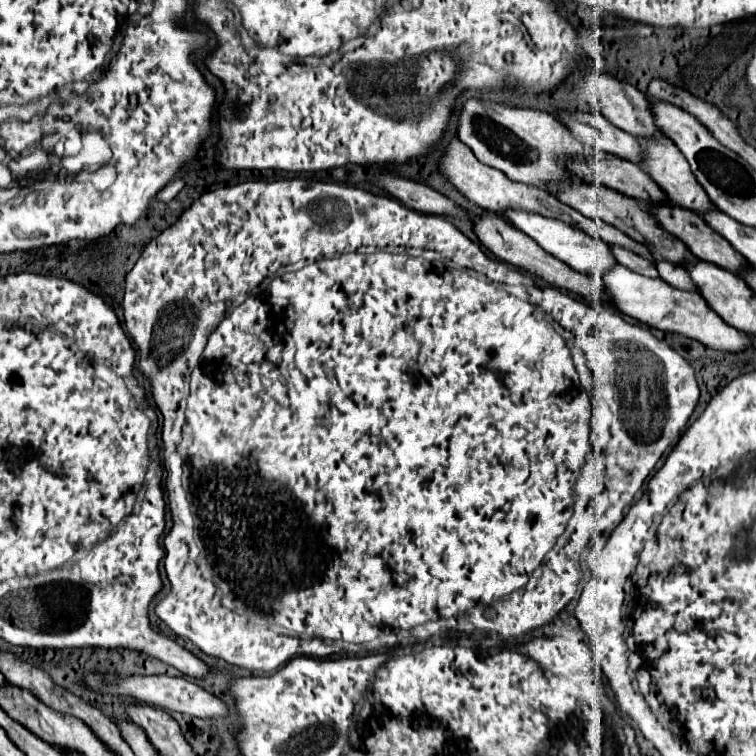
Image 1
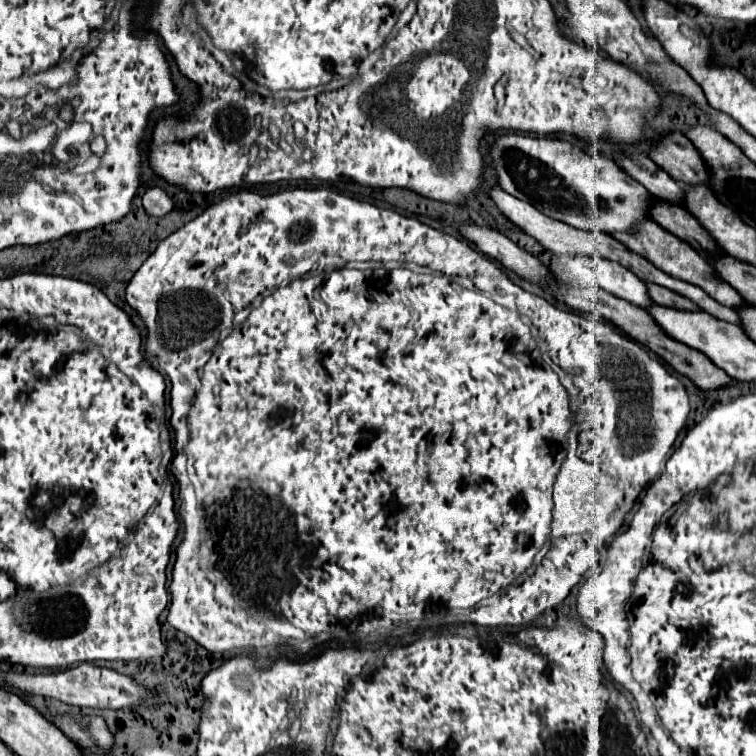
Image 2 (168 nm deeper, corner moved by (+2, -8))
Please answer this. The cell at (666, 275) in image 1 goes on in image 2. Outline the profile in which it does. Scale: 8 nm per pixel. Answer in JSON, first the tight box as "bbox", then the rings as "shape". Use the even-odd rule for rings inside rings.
{"bbox":[491,188,741,324],"shape":[[[493,188],[491,190],[491,198],[493,202],[497,204],[497,208],[513,222],[517,224],[519,228],[523,228],[529,236],[533,236],[535,240],[539,240],[547,250],[555,252],[555,254],[565,254],[565,256],[589,256],[589,258],[605,258],[605,260],[613,260],[613,262],[619,262],[621,266],[625,266],[627,270],[635,272],[637,276],[641,276],[641,280],[645,282],[653,282],[653,284],[659,284],[659,286],[665,286],[689,300],[693,300],[701,310],[709,312],[711,316],[719,318],[719,320],[729,320],[731,324],[741,324],[741,320],[737,320],[737,312],[733,308],[727,308],[723,304],[717,304],[717,300],[713,300],[709,294],[705,294],[701,288],[697,288],[695,284],[689,284],[689,282],[683,282],[683,280],[677,280],[673,276],[667,276],[665,272],[661,272],[659,268],[655,268],[649,260],[645,260],[643,256],[631,252],[627,246],[623,246],[619,240],[615,240],[613,236],[607,236],[607,234],[597,234],[597,232],[589,232],[589,230],[579,230],[579,228],[573,228],[569,224],[563,224],[559,220],[553,220],[549,216],[545,216],[543,212],[539,212],[537,208],[533,208],[529,202],[523,202],[511,194],[507,194],[505,190],[501,188]]]}

